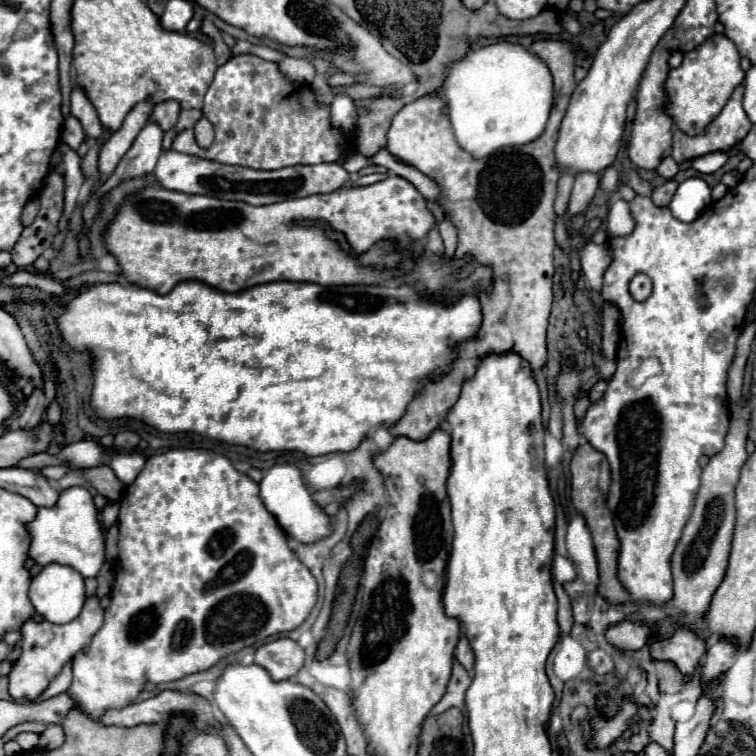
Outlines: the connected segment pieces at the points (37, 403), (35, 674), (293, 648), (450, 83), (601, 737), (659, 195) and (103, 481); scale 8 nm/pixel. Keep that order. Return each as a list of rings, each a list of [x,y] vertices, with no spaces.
[[[36,389],[36,391],[32,393],[32,397],[28,397],[26,407],[24,407],[22,415],[18,417],[18,425],[20,425],[20,429],[30,431],[32,427],[36,427],[38,421],[40,421],[42,409],[44,409],[44,391]]]
[[[96,595],[88,597],[82,613],[66,625],[56,625],[50,621],[40,621],[40,623],[26,621],[22,625],[22,655],[10,671],[10,695],[12,695],[12,699],[34,701],[50,685],[50,681],[60,673],[64,663],[68,659],[72,659],[78,651],[82,651],[90,643],[90,639],[102,627],[102,623],[104,623],[104,609],[100,607]]]
[[[276,639],[256,649],[256,663],[262,665],[274,681],[292,679],[304,665],[304,649],[288,639]]]
[[[508,41],[468,51],[460,61],[450,63],[446,67],[446,77],[440,95],[446,103],[446,111],[458,145],[466,149],[470,155],[474,155],[474,159],[482,159],[500,147],[520,147],[538,139],[538,135],[542,135],[546,127],[554,103],[552,75],[546,63],[542,63],[526,47]]]
[[[624,703],[616,717],[606,719],[606,717],[594,717],[592,719],[592,727],[596,731],[596,737],[590,741],[590,747],[608,747],[610,743],[614,743],[632,723],[632,717],[636,715],[638,705],[634,703]]]
[[[674,179],[666,181],[664,185],[658,185],[658,187],[652,191],[652,201],[654,201],[658,207],[666,207],[666,205],[670,203],[676,187],[678,187],[678,183],[676,183]]]
[[[96,465],[96,467],[88,467],[88,469],[80,469],[84,473],[84,477],[92,483],[92,487],[108,497],[108,499],[114,499],[118,501],[124,493],[124,485],[118,481],[118,477],[114,475],[114,471],[108,467],[108,465]]]

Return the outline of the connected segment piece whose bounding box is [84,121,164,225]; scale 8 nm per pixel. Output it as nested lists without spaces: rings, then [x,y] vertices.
[[[154,121],[146,123],[146,127],[138,133],[136,141],[128,149],[128,153],[118,163],[116,171],[106,179],[106,183],[100,187],[100,191],[84,207],[84,221],[86,221],[86,225],[90,225],[92,219],[98,215],[98,199],[106,191],[110,191],[112,187],[116,187],[124,179],[144,177],[146,173],[154,171],[156,161],[158,161],[158,157],[162,153],[162,137],[164,137],[164,131],[160,129],[158,123],[154,123]]]

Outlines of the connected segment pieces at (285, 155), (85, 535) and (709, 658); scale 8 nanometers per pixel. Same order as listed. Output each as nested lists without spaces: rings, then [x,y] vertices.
[[[236,55],[232,57],[226,65],[218,67],[216,69],[216,75],[214,75],[214,81],[212,85],[208,87],[208,93],[204,97],[204,105],[202,105],[202,113],[204,117],[212,123],[214,127],[214,139],[216,143],[212,143],[208,149],[202,149],[196,139],[194,139],[194,133],[188,129],[184,131],[182,135],[178,135],[172,143],[172,149],[174,151],[180,151],[180,153],[188,153],[188,155],[196,155],[196,157],[202,157],[202,159],[212,159],[212,161],[218,161],[218,163],[226,163],[226,165],[242,165],[242,167],[250,167],[250,169],[282,169],[282,167],[290,167],[290,165],[316,165],[316,163],[330,163],[330,161],[338,161],[342,159],[342,155],[346,153],[348,147],[352,147],[354,143],[354,133],[344,133],[336,127],[332,127],[330,123],[330,107],[328,105],[320,105],[316,101],[316,95],[312,89],[296,89],[298,85],[294,85],[278,67],[278,63],[272,63],[272,61],[264,61],[256,55]]]
[[[82,487],[62,491],[56,507],[38,509],[38,517],[28,525],[28,529],[32,535],[30,557],[42,567],[50,563],[60,563],[76,569],[84,577],[96,577],[106,561],[104,535],[102,525],[98,521],[98,511],[94,507],[92,495]]]
[[[718,639],[706,651],[706,663],[702,665],[702,685],[712,683],[720,675],[724,675],[736,661],[736,655],[738,655],[738,651],[728,639]]]

